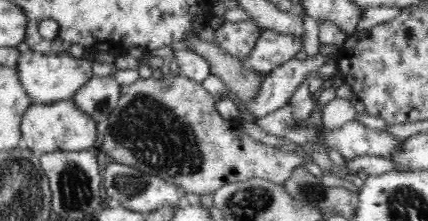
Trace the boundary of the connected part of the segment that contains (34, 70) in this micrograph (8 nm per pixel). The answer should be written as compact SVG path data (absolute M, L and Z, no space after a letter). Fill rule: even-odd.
M35 50L27 51L19 57L16 67L19 70L19 78L25 86L25 90L29 92L29 96L35 104L49 104L71 99L77 95L77 91L89 79L94 77L93 61L82 57L75 58L69 55L67 51L54 54L42 54Z

